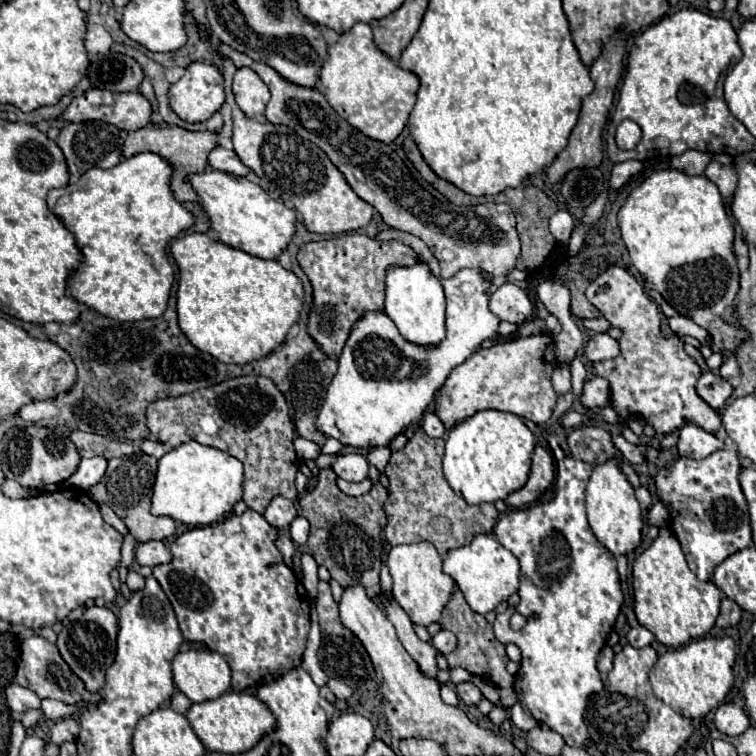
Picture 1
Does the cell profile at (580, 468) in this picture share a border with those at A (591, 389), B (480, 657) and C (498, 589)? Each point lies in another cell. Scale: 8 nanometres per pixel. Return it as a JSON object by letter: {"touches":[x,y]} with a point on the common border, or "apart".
{"A":"apart","B":{"touches":[495,636]},"C":{"touches":[513,555]}}

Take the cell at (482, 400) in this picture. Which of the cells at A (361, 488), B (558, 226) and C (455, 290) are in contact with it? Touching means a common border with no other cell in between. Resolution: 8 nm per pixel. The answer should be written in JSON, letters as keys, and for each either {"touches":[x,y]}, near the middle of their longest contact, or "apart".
{"A":"apart","B":"apart","C":{"touches":[449,374]}}

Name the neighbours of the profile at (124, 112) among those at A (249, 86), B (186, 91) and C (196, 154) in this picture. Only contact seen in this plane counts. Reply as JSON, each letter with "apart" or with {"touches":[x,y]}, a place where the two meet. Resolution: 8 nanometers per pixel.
{"A":"apart","B":"apart","C":{"touches":[139,128]}}

